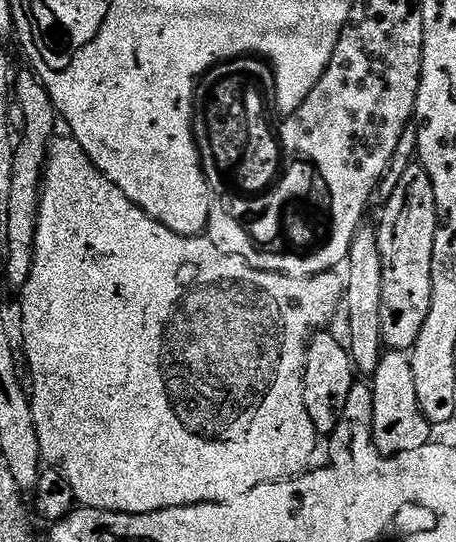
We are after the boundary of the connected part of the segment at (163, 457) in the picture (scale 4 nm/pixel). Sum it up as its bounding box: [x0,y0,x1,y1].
[19,138,346,516]

